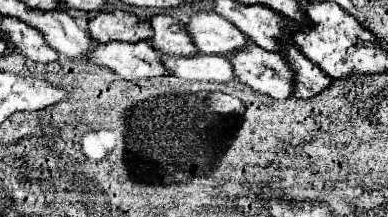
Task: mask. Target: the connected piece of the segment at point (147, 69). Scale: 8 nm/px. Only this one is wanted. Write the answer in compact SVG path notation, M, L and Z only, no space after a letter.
M150 41L140 43L98 43L88 55L90 63L110 67L120 77L132 79L152 79L160 75L172 75L164 69L164 55L156 53Z

